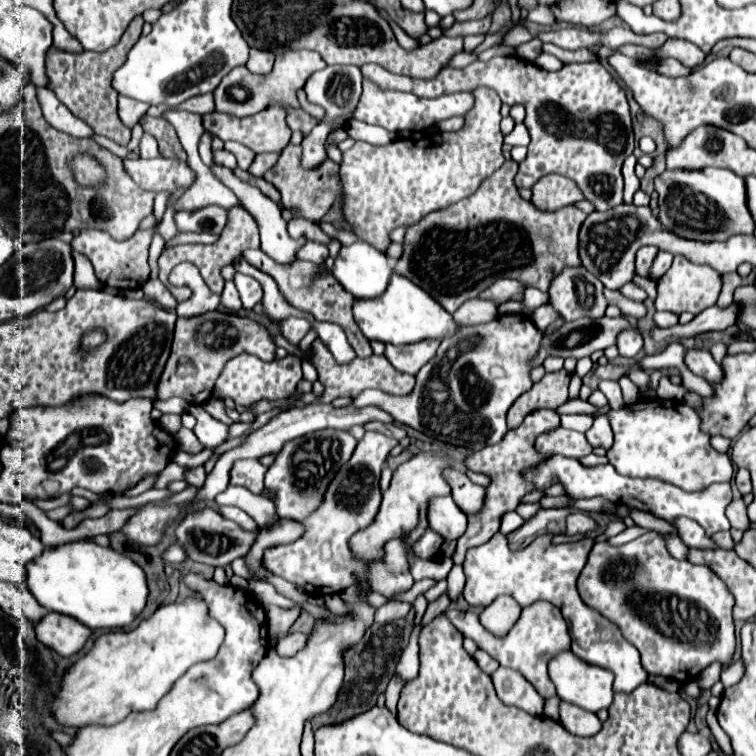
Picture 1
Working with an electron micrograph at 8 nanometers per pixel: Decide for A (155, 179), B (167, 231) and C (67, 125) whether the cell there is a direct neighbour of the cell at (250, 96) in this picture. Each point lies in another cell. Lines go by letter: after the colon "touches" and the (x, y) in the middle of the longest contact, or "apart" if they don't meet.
A: apart
B: apart
C: apart

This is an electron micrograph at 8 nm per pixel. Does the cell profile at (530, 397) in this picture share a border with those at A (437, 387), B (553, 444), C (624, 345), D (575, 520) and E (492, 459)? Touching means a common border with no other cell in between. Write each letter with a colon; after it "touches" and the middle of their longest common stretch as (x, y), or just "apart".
A: touches (512, 404)
B: apart
C: apart
D: apart
E: touches (530, 412)

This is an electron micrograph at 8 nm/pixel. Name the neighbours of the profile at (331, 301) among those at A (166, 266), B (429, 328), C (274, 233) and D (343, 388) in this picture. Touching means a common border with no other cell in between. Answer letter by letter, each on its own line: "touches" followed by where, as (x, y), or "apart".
A: touches (249, 249)
B: touches (356, 322)
C: touches (275, 261)
D: touches (364, 357)

